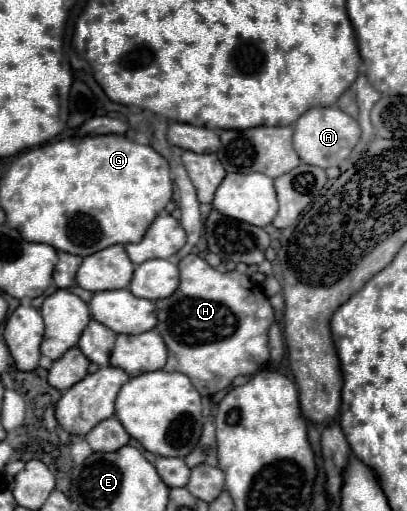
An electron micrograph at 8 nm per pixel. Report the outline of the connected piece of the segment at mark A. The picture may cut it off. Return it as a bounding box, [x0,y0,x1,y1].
[293,105,361,169]

